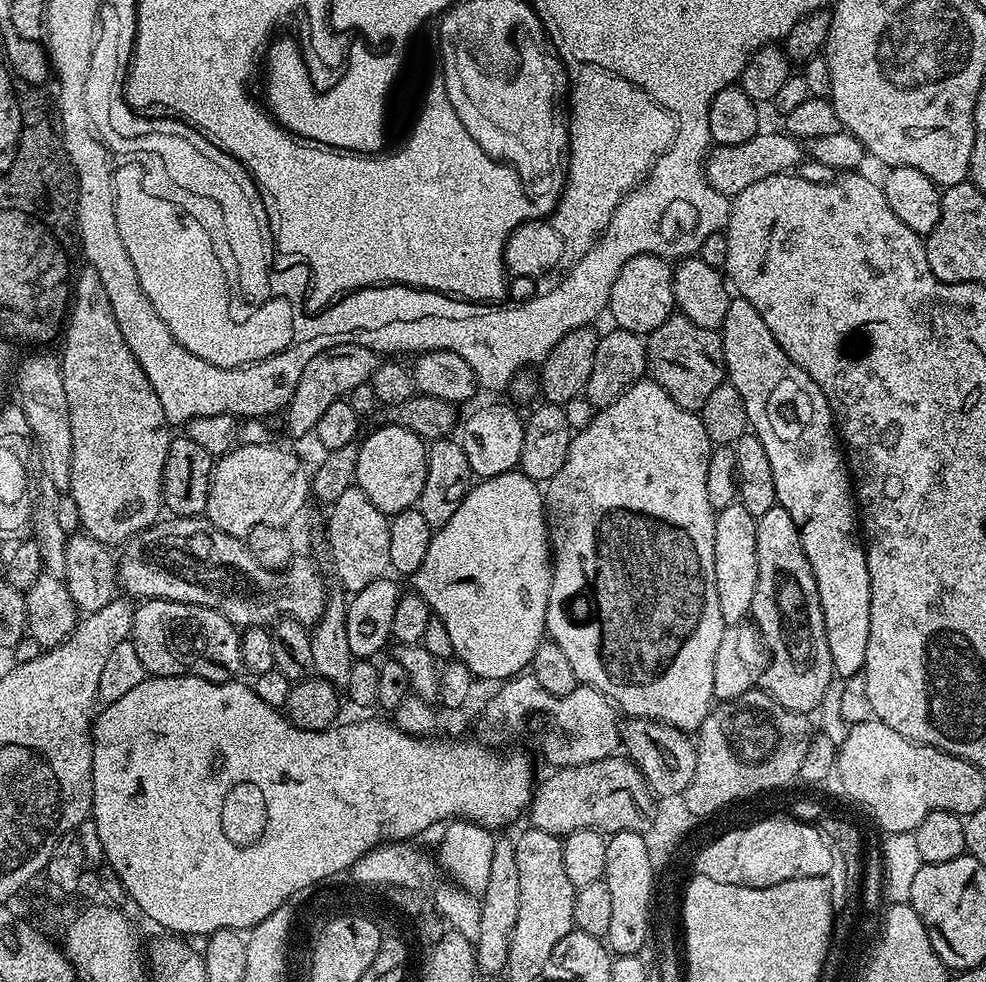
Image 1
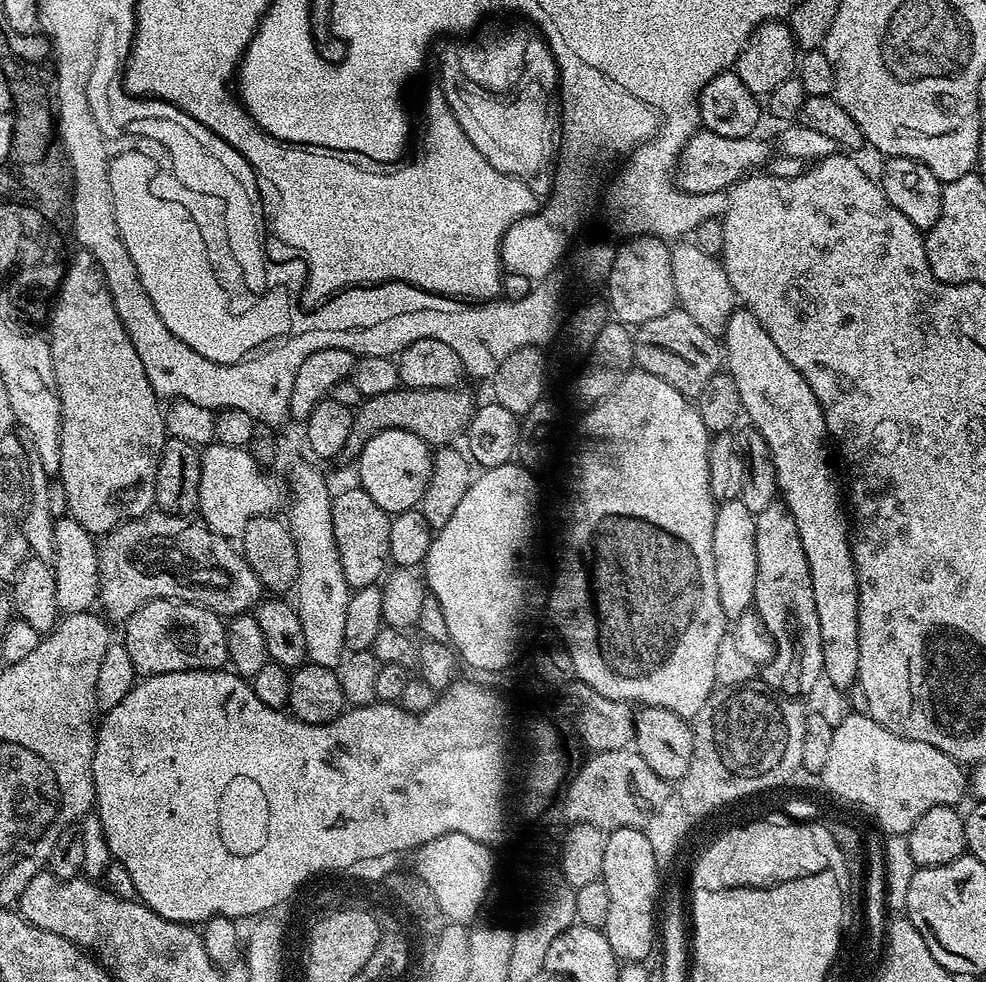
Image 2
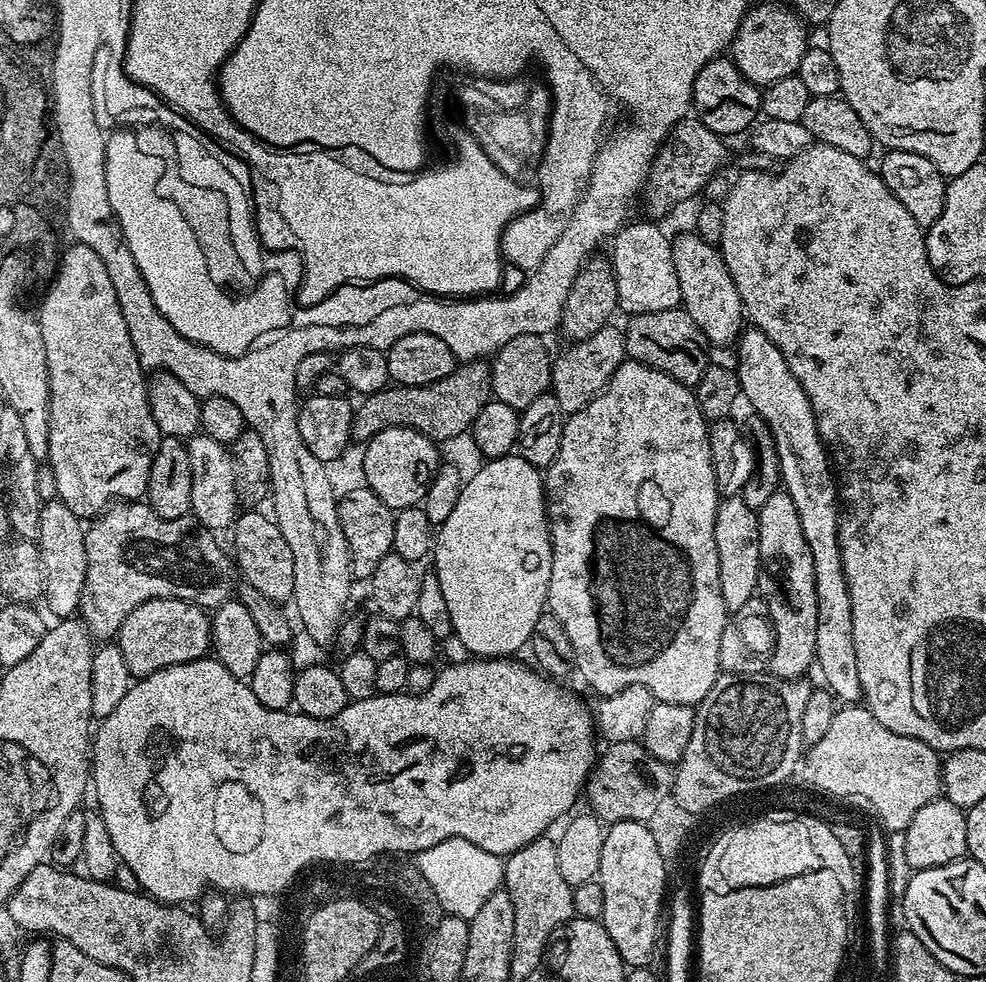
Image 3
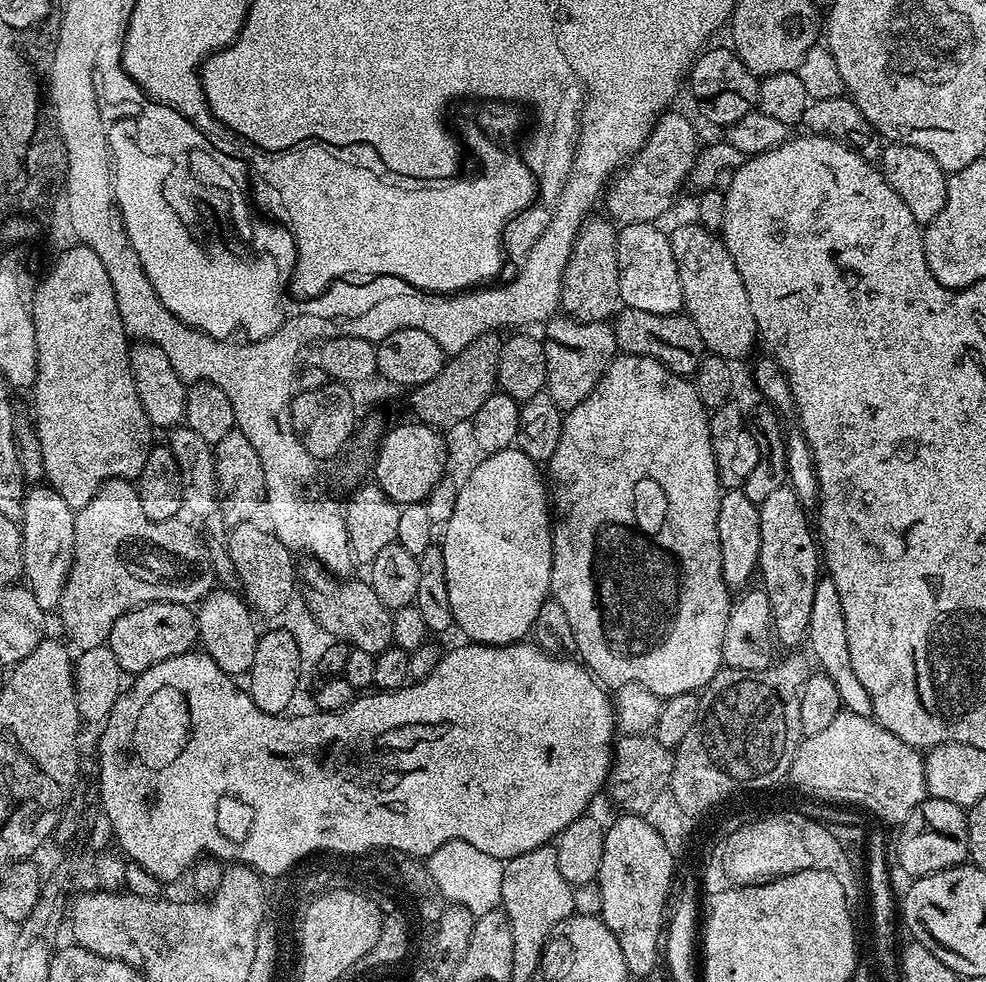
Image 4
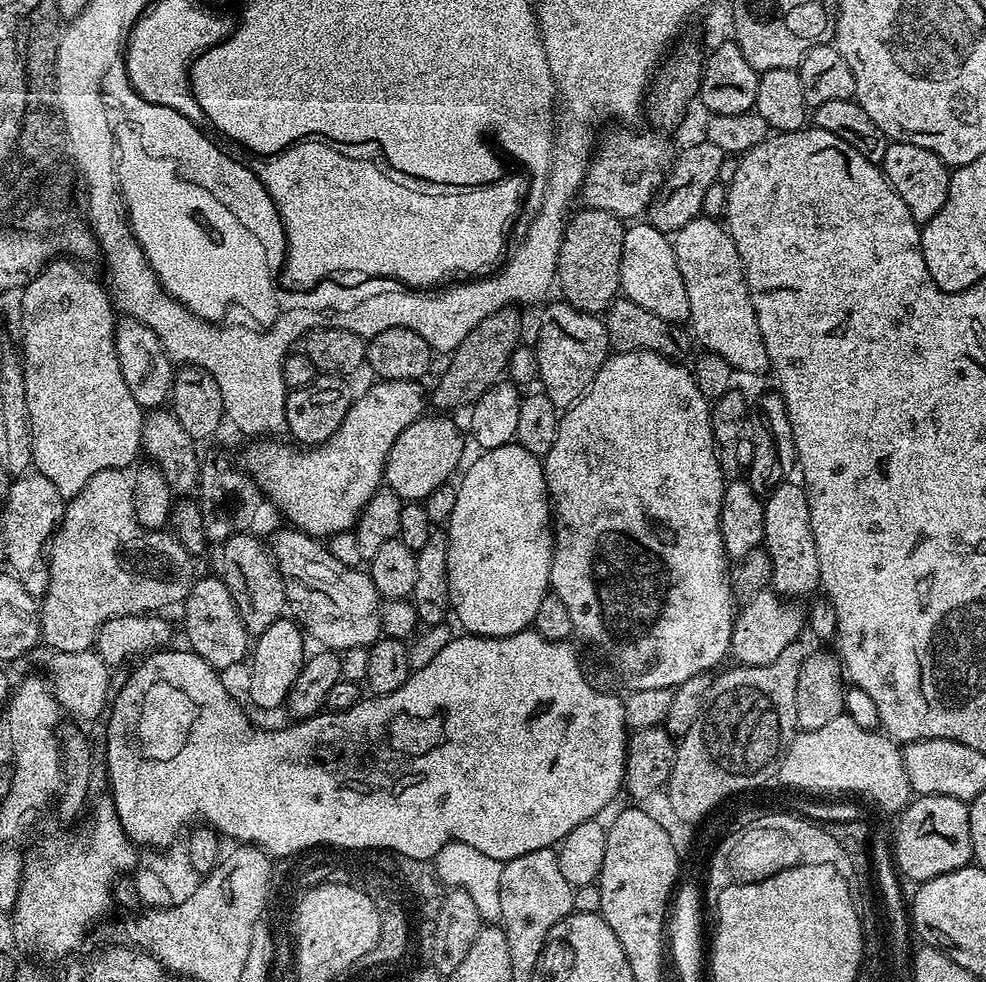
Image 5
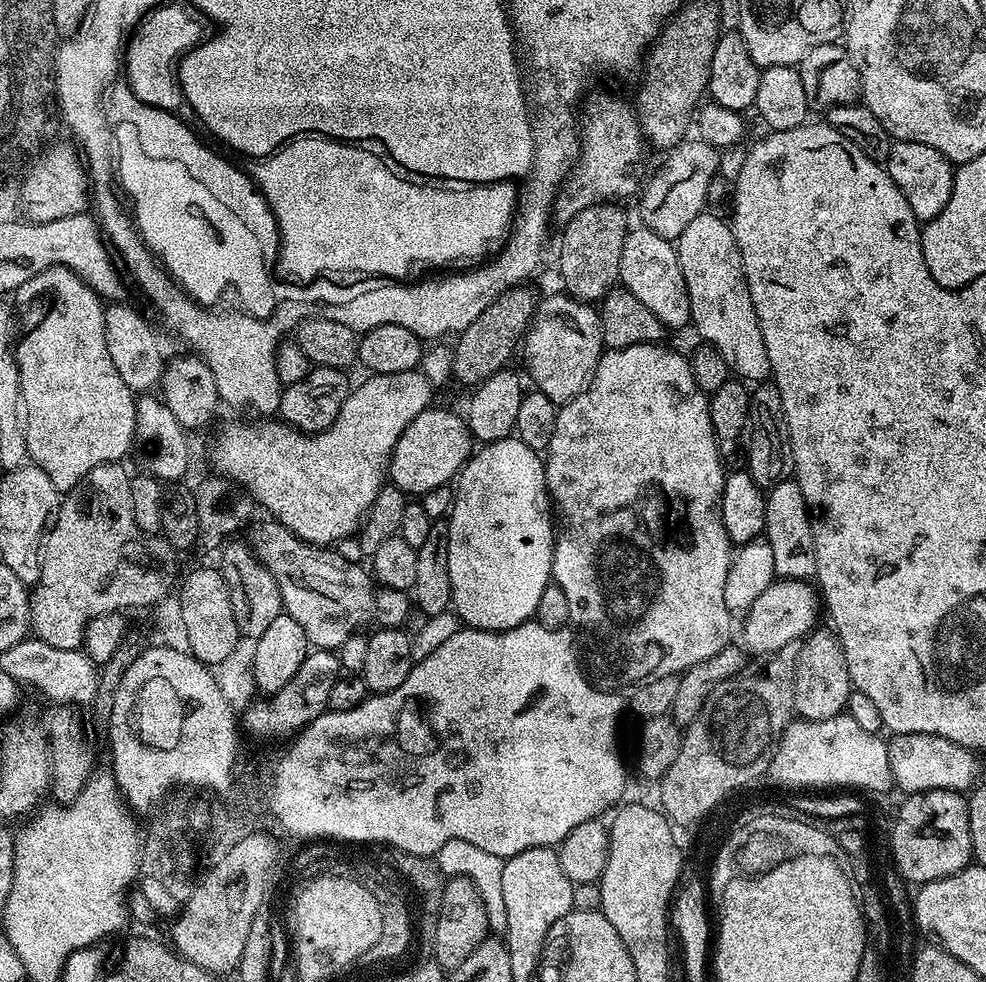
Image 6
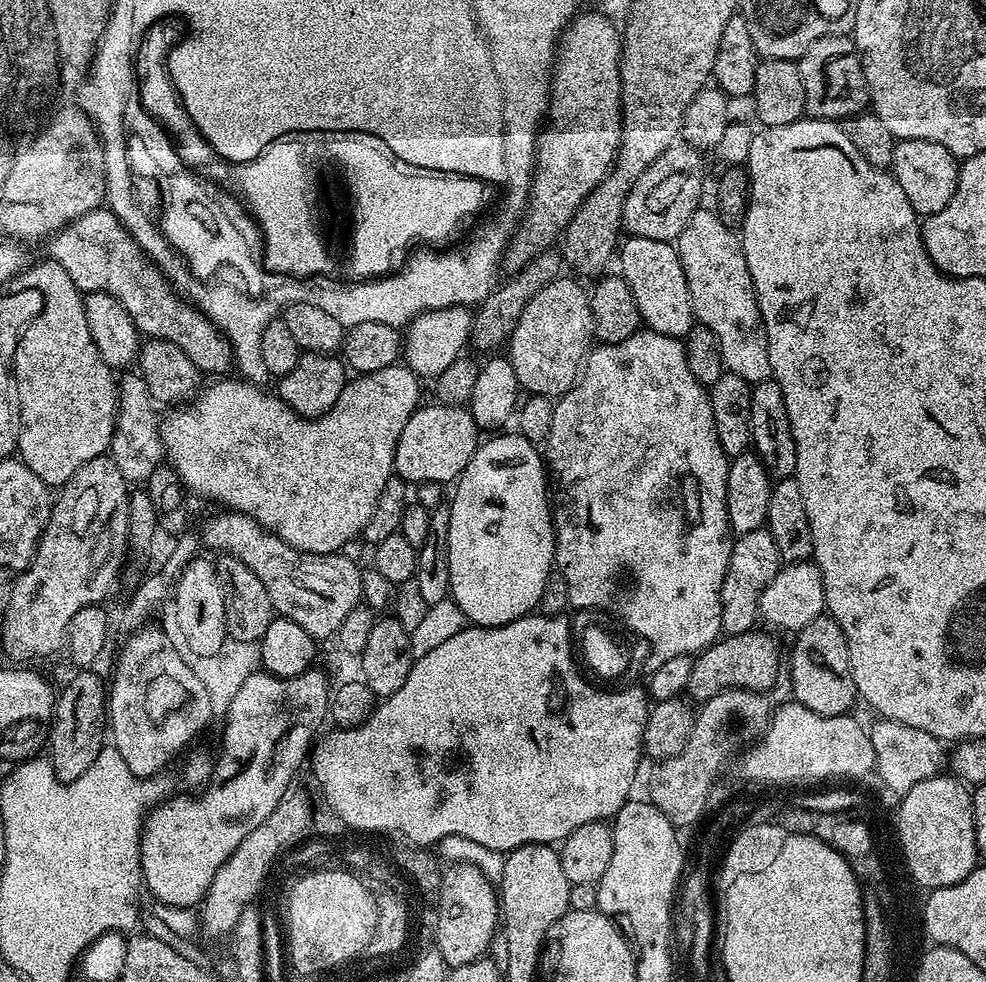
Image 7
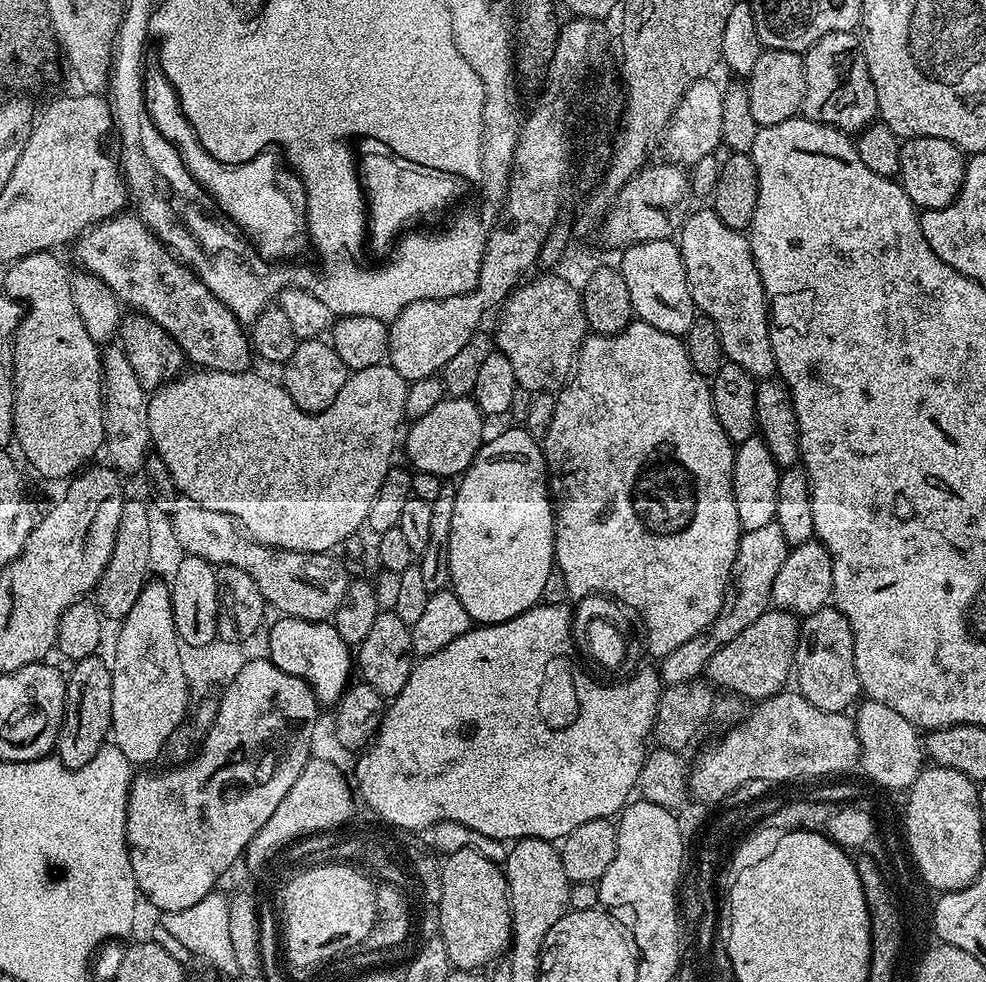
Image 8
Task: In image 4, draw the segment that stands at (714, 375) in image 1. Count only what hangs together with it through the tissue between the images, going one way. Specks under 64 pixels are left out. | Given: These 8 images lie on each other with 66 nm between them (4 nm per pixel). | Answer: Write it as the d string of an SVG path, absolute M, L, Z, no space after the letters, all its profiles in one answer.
M621 307L614 317L614 327L616 347L621 353L654 358L654 362L666 366L679 376L695 377L698 366L704 361L706 349L702 334L698 334L698 326L687 314L667 316Z

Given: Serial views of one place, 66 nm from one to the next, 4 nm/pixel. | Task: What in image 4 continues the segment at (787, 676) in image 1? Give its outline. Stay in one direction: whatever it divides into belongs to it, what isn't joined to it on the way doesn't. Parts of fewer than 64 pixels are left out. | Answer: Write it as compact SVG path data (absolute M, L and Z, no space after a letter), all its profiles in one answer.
M790 486L774 490L766 502L760 506L760 525L762 526L762 546L760 547L760 562L758 565L759 579L764 579L762 591L768 596L772 607L772 623L774 636L788 648L796 648L808 639L808 627L810 626L810 609L814 607L814 590L816 581L822 572L822 560L818 555L818 536L814 531L814 524L808 521L806 506L794 494Z

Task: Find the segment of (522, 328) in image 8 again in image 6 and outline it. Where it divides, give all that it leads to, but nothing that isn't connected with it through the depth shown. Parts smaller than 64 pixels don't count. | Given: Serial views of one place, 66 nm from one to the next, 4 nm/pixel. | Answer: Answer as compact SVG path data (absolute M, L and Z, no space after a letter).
M571 295L565 299L548 300L546 304L537 303L522 339L523 350L528 376L536 383L533 384L535 391L546 394L546 398L558 406L569 404L588 383L605 351L600 318L587 308L572 303Z

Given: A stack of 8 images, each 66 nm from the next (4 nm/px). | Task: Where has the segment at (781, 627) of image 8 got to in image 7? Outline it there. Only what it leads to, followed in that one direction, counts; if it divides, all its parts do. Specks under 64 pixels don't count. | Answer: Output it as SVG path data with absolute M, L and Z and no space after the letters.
M753 630L725 635L705 648L693 659L688 675L687 695L692 695L696 702L714 698L726 688L745 688L751 692L769 691L768 687L776 680L780 672L780 644L768 630Z

